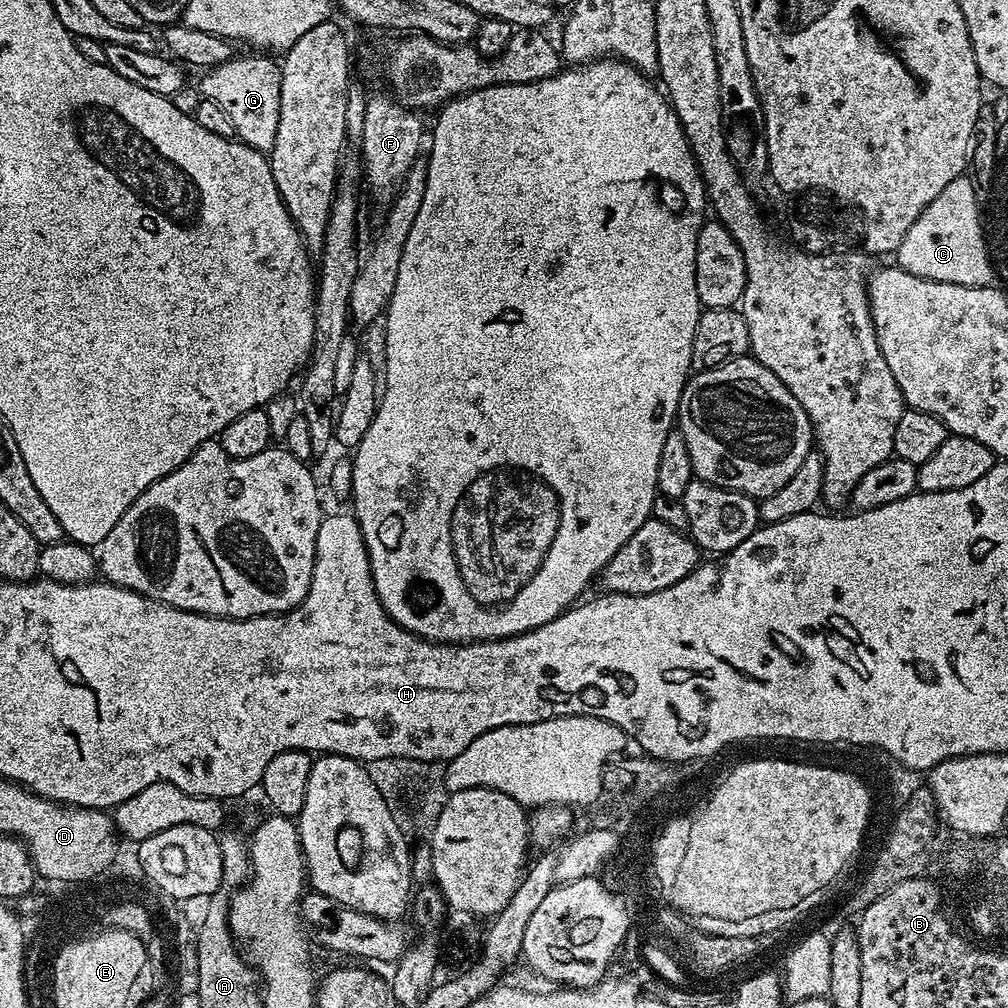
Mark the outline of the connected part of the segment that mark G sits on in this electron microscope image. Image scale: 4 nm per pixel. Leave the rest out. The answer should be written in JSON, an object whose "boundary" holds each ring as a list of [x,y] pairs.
{"boundary":[[[236,56],[209,69],[201,75],[200,94],[218,104],[228,114],[241,143],[268,152],[274,144],[281,110],[281,65],[270,60],[271,57],[265,57]]]}

